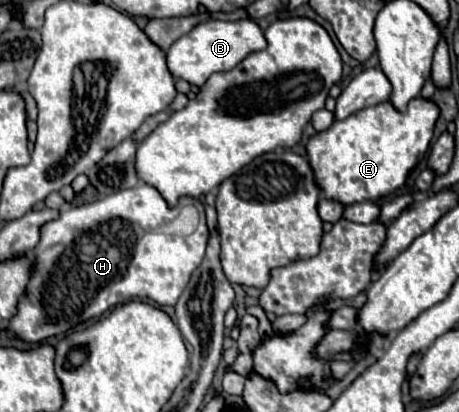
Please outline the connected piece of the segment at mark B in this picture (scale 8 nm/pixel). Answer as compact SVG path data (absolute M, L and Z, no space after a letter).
M251 18L235 20L235 22L225 22L225 20L199 22L189 34L179 38L167 50L167 68L175 78L183 78L193 86L203 86L203 82L207 82L211 74L235 68L247 54L255 50L263 50L263 46L267 46L267 40L263 38L263 30Z

